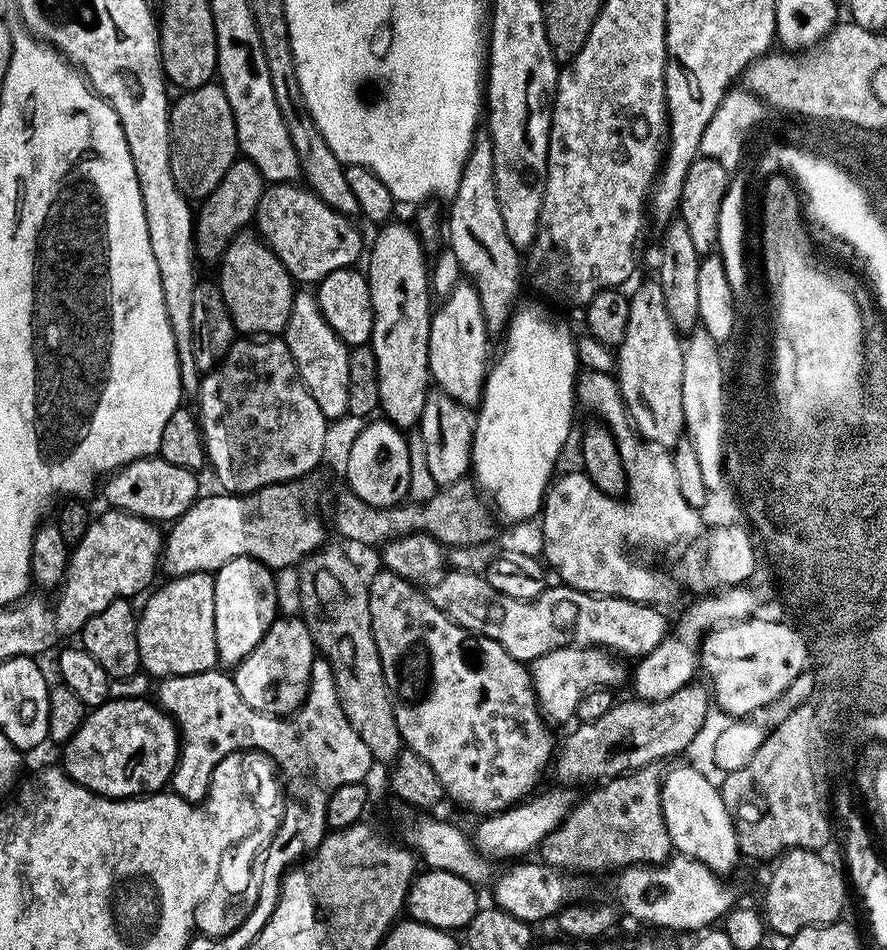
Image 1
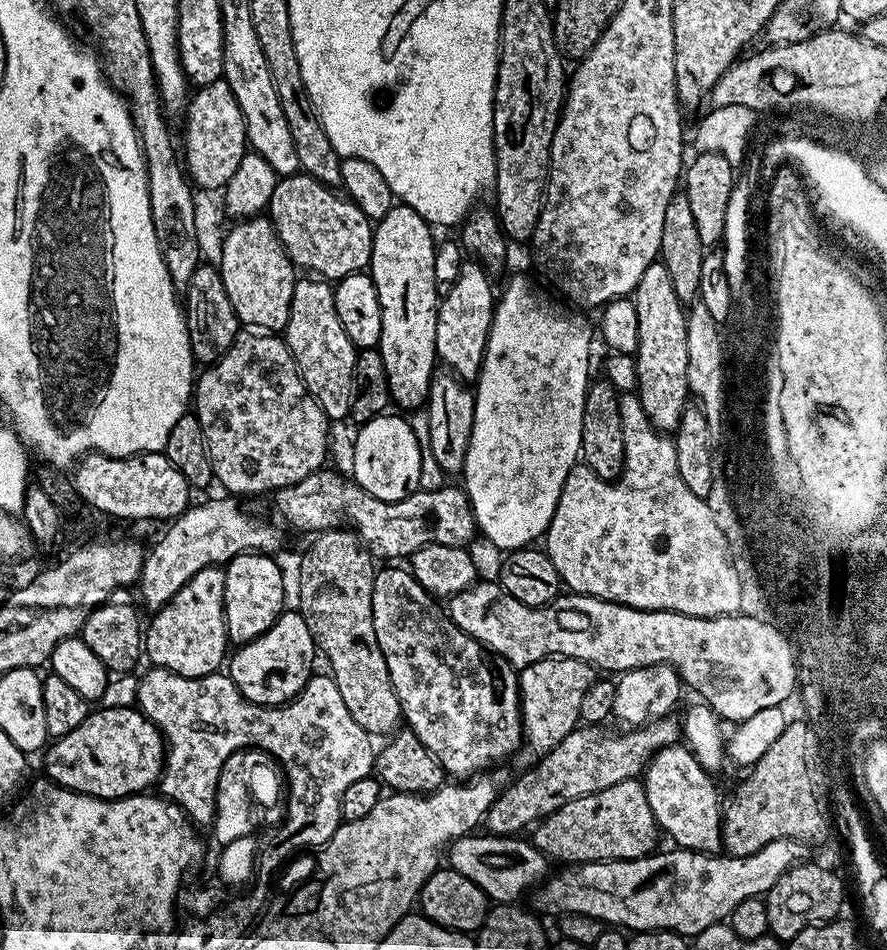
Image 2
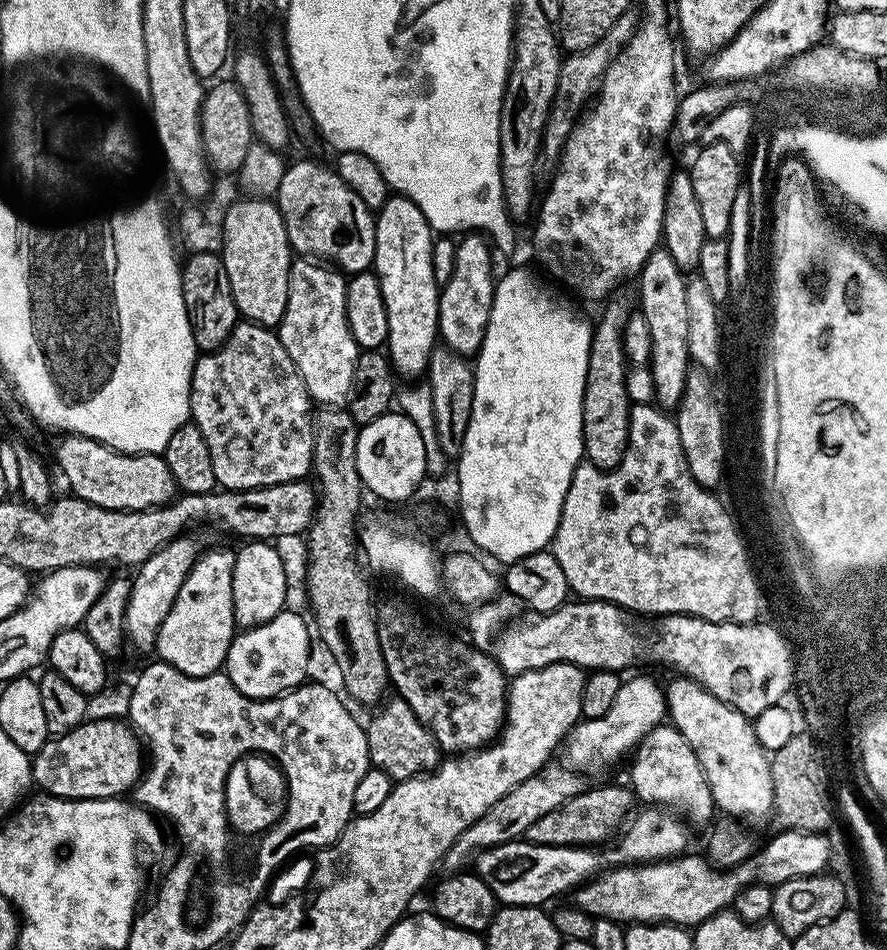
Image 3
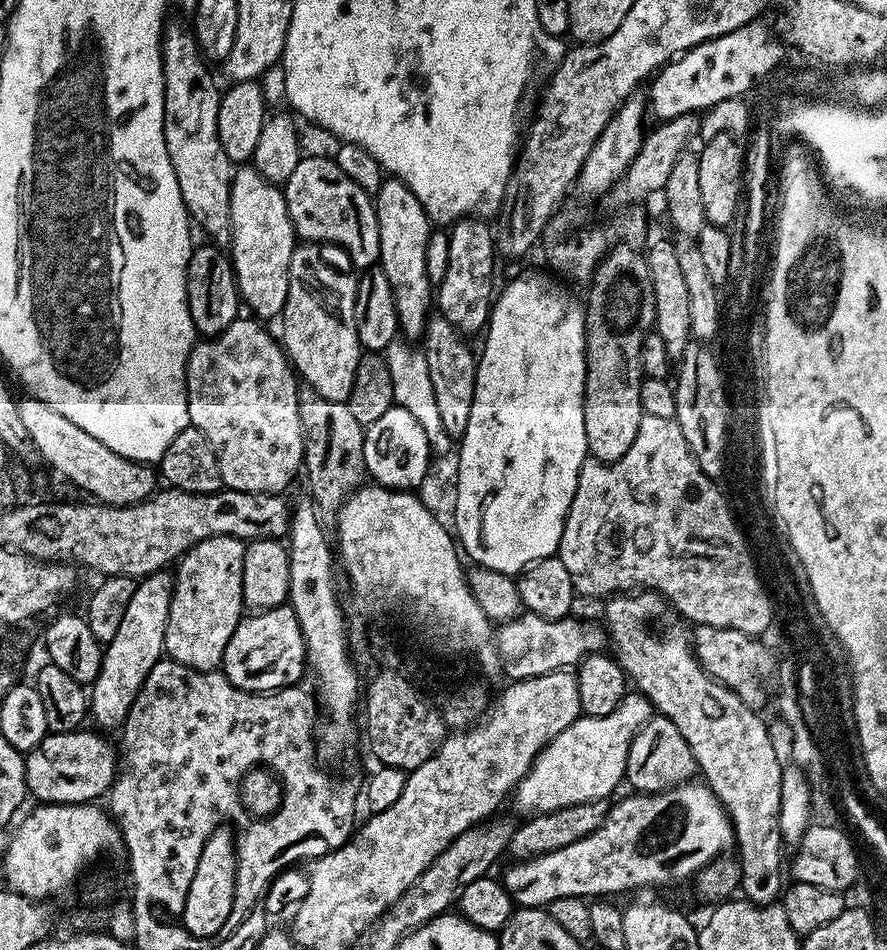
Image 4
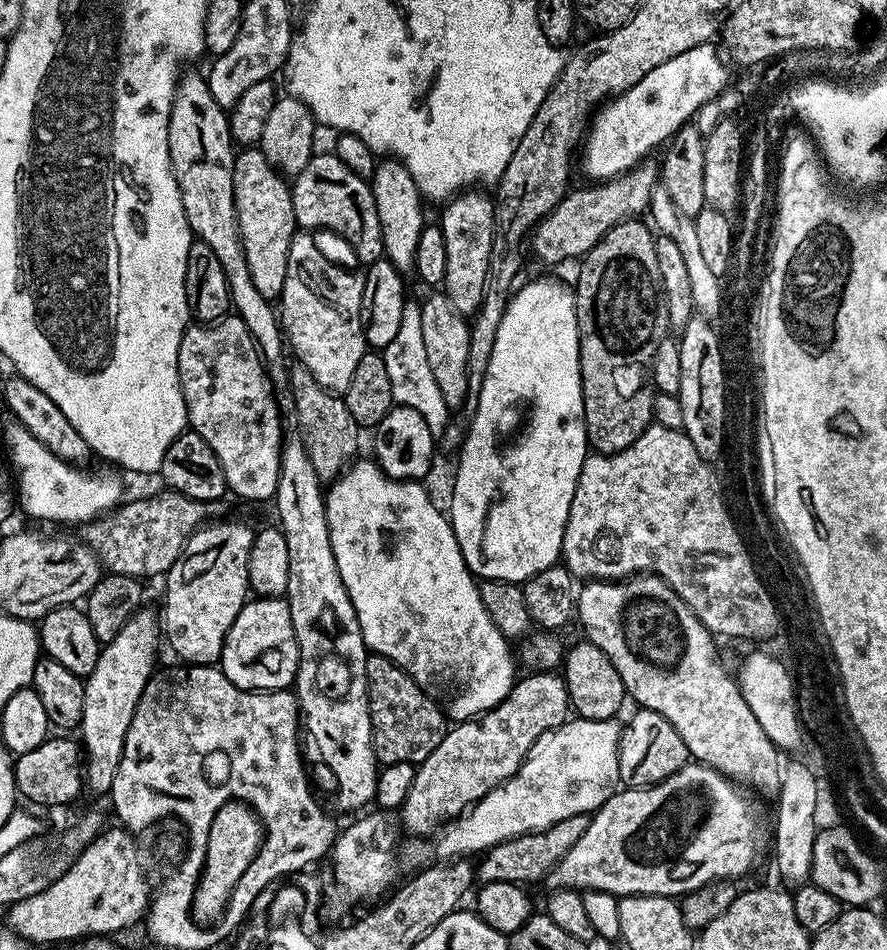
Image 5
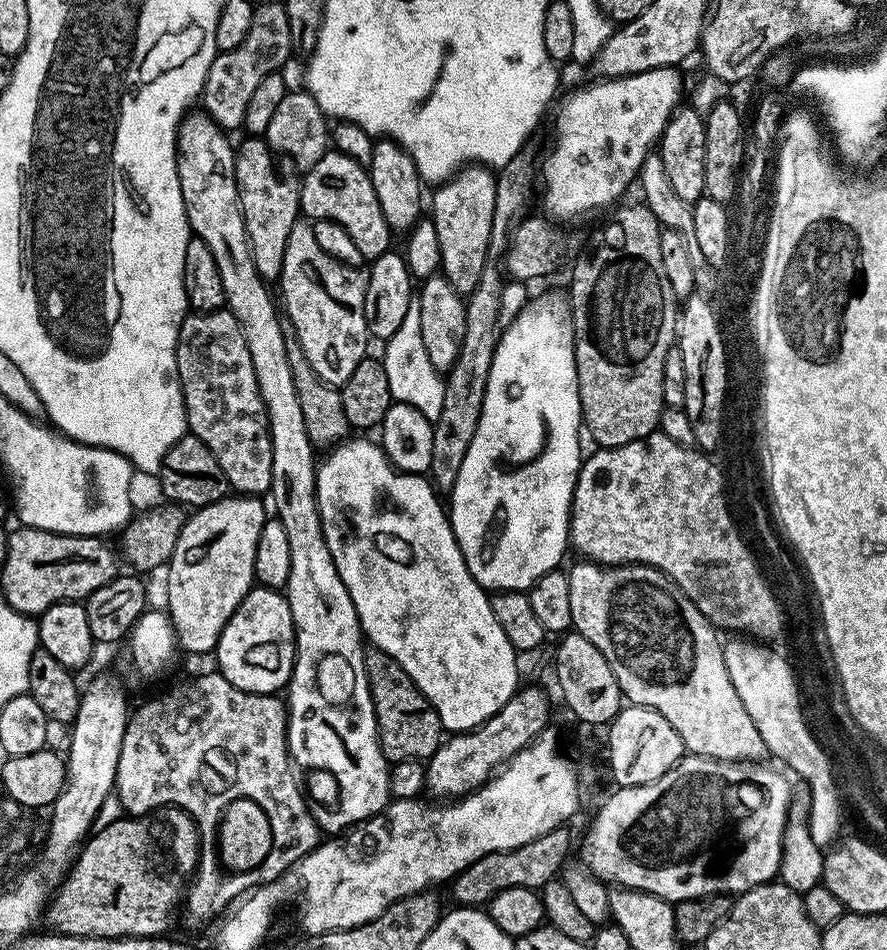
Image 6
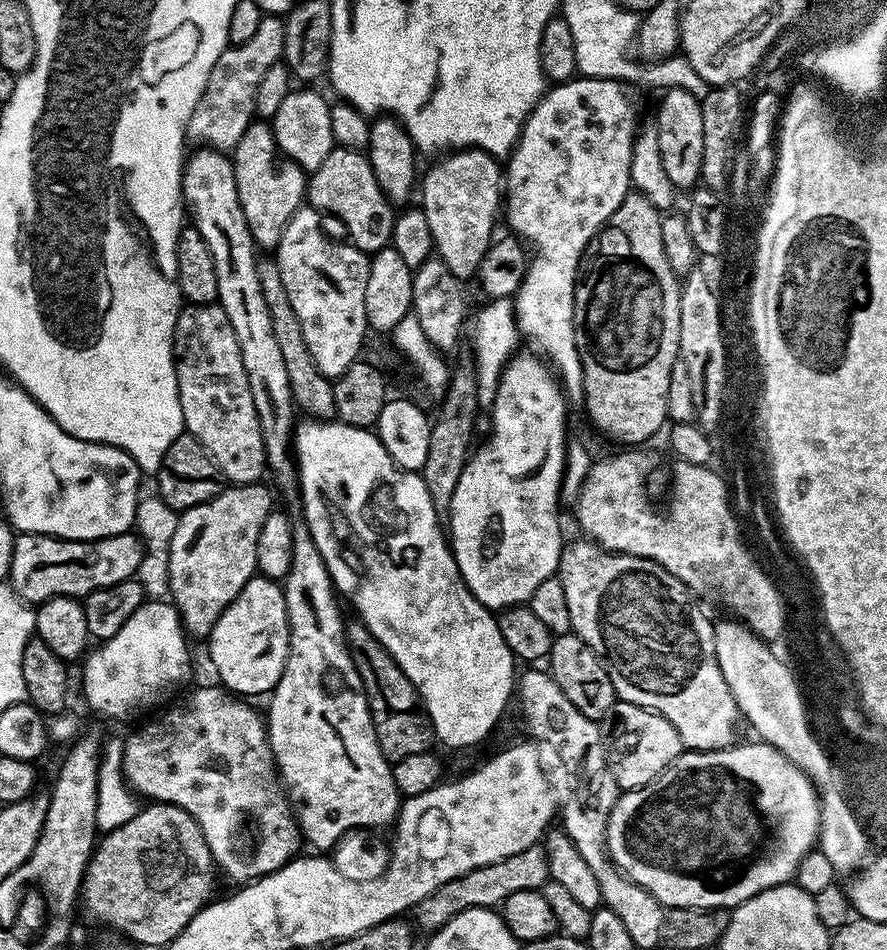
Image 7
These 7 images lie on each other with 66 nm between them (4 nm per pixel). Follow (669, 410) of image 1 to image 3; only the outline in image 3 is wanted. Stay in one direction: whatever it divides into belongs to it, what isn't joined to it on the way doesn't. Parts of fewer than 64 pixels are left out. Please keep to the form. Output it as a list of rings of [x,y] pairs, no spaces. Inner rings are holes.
[[[663,246],[656,248],[640,267],[640,308],[650,326],[650,342],[652,343],[652,359],[650,369],[653,376],[655,403],[661,409],[672,410],[677,407],[684,393],[686,378],[690,367],[687,348],[687,284],[685,273],[670,258]]]

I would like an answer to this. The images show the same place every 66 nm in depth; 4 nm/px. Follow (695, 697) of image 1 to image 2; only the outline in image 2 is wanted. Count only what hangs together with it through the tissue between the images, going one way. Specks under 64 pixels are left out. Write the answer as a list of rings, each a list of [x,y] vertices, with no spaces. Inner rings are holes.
[[[672,716],[639,725],[624,734],[600,735],[597,725],[577,726],[562,742],[535,761],[532,772],[524,772],[508,789],[501,791],[488,808],[487,831],[493,836],[512,836],[531,829],[558,806],[586,794],[597,793],[618,782],[637,779],[660,750],[673,747],[682,736],[681,723]]]

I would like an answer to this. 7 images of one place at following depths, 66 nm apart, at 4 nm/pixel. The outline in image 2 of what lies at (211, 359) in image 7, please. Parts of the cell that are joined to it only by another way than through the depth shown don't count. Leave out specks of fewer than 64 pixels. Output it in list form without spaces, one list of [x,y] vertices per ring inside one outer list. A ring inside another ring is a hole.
[[[256,330],[241,331],[222,359],[207,365],[201,372],[204,373],[201,376],[199,373],[194,384],[194,414],[198,422],[202,422],[202,434],[206,434],[215,483],[228,491],[225,493],[237,497],[252,496],[255,492],[272,494],[278,488],[302,482],[302,478],[325,467],[330,421],[306,390],[283,338]]]

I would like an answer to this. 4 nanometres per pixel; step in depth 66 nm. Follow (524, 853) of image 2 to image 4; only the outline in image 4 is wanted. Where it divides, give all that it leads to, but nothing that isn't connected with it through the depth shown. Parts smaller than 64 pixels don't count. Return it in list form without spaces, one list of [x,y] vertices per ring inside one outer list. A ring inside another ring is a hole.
[[[689,782],[668,788],[665,792],[631,795],[609,807],[604,824],[598,826],[594,834],[586,834],[586,838],[578,838],[578,842],[570,842],[570,846],[562,846],[562,850],[509,863],[502,875],[502,883],[513,905],[547,908],[554,898],[604,898],[612,894],[608,892],[628,892],[631,888],[648,888],[651,884],[680,884],[683,880],[691,881],[697,872],[727,853],[724,851],[728,847],[733,847],[732,823],[719,798],[707,784]]]

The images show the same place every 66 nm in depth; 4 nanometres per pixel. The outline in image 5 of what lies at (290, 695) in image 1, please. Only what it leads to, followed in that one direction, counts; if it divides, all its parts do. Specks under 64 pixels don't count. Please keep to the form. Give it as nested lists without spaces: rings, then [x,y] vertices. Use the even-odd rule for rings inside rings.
[[[261,596],[249,599],[242,606],[238,618],[234,618],[234,626],[224,639],[224,649],[218,661],[220,671],[234,682],[234,686],[249,690],[284,690],[296,679],[296,671],[300,665],[300,651],[294,634],[294,626],[290,618],[290,606],[287,599],[274,596]]]

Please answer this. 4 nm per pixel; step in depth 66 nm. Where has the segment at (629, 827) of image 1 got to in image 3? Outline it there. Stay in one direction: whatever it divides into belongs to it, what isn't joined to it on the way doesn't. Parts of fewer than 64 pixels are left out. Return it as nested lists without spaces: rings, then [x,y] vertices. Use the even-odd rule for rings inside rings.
[[[604,784],[601,788],[591,788],[577,796],[571,796],[565,804],[550,810],[550,814],[542,814],[542,818],[538,818],[538,822],[534,822],[534,826],[530,826],[526,834],[530,843],[583,848],[600,846],[611,841],[621,831],[625,821],[633,815],[634,793],[631,787],[624,785],[623,788],[620,784]]]

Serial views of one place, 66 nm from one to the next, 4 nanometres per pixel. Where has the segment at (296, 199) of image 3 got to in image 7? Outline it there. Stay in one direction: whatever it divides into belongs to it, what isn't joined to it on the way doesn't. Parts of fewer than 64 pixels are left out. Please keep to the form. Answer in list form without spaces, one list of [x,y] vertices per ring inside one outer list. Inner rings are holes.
[[[333,147],[332,152],[326,154],[326,162],[307,177],[306,200],[317,212],[337,216],[352,235],[349,236],[351,243],[360,251],[375,254],[391,245],[392,227],[396,221],[394,205],[380,189],[365,153]]]

